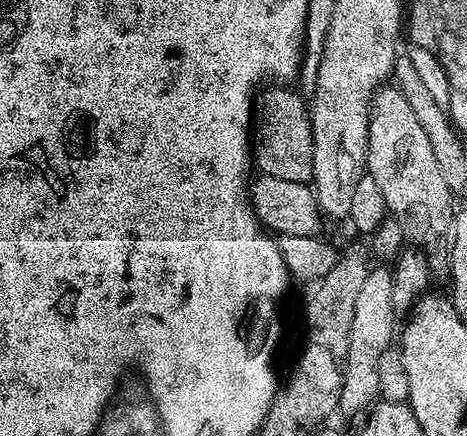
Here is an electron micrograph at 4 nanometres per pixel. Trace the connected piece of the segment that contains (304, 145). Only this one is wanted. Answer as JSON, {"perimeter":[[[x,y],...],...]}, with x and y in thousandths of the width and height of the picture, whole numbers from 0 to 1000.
{"perimeter":[[[574,197],[555,213],[544,239],[535,356],[550,397],[660,422],[668,411],[668,271],[653,222],[649,229],[640,209],[623,211],[617,202],[623,200]]]}

